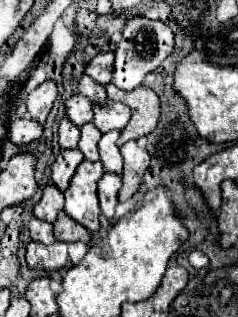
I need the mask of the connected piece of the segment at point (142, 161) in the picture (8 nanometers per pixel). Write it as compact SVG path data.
M131 140L121 146L121 156L123 156L125 166L123 166L123 174L121 174L123 186L117 194L117 198L119 198L119 202L125 202L137 192L137 188L143 180L143 174L149 166L149 154L147 154L147 150L139 148L135 140Z

